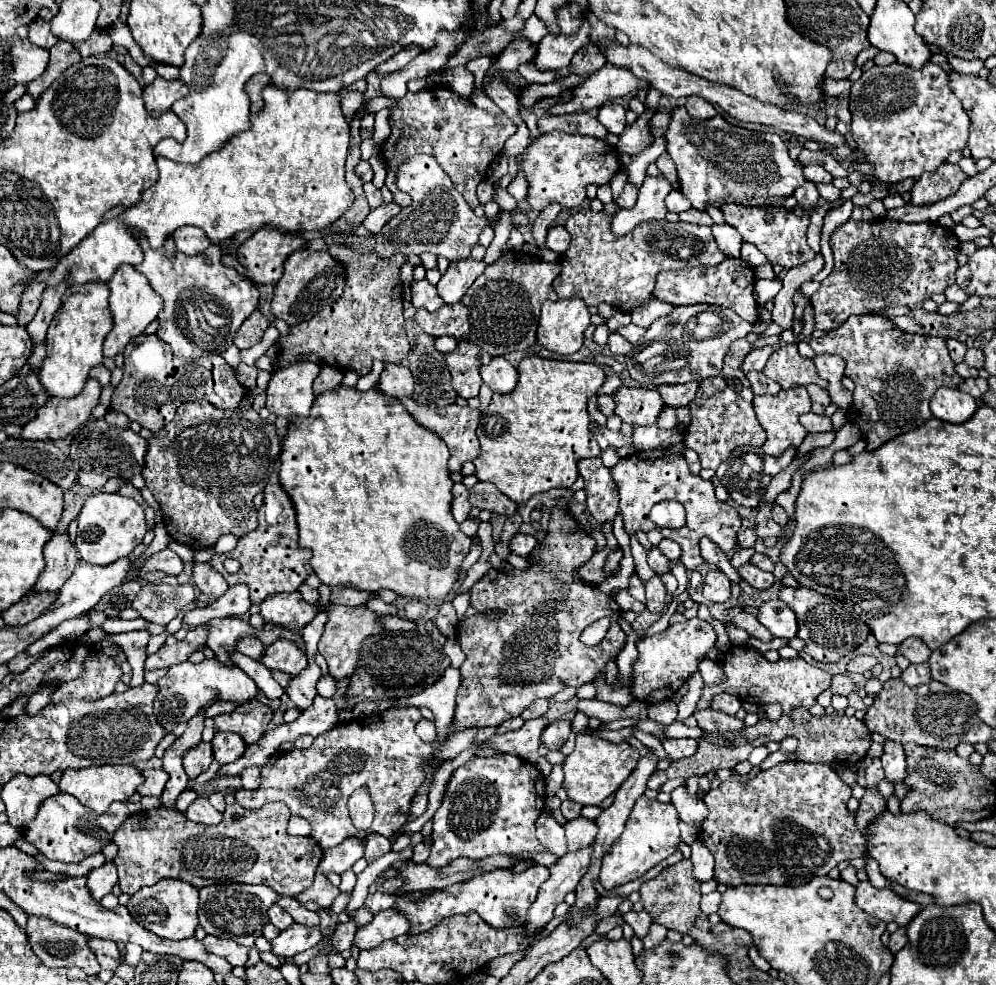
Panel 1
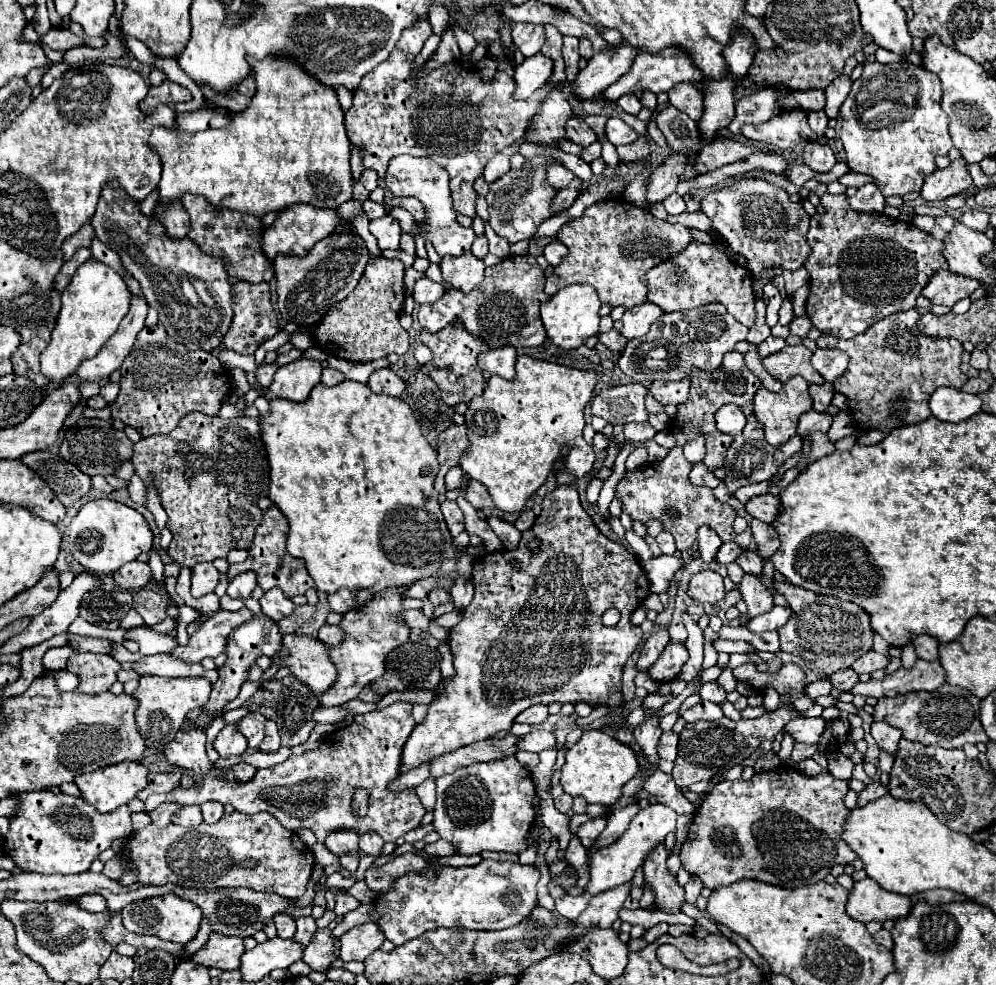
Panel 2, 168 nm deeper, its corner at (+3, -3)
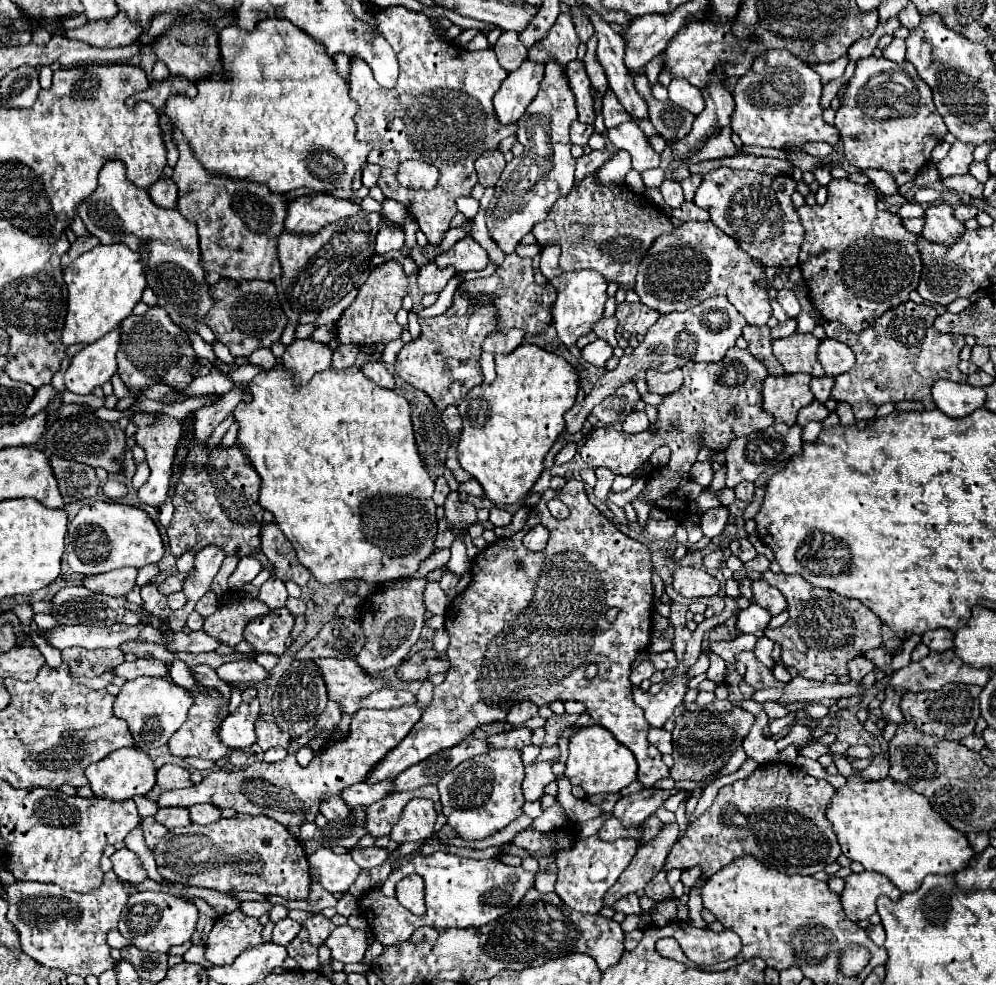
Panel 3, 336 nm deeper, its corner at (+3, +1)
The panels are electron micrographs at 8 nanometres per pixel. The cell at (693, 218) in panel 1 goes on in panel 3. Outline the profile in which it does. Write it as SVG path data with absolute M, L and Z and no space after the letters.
M684 201L682 207L672 211L672 215L680 221L708 221L708 213L700 209L694 201Z

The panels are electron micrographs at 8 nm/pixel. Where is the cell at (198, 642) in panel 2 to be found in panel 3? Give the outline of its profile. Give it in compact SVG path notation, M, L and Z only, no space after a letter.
M242 591L226 593L216 613L206 619L204 631L226 645L238 645L244 639L244 627L266 613L270 613L270 609L262 601L250 599Z

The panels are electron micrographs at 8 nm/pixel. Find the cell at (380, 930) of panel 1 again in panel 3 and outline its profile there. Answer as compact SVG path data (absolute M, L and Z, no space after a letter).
M350 925L336 927L324 945L330 949L330 955L340 963L360 963L366 951L366 931L352 929Z

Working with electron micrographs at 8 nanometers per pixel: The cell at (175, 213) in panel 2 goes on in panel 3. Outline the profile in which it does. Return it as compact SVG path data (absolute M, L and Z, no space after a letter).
M158 179L154 185L148 187L152 201L160 207L174 207L176 205L176 185L172 179Z

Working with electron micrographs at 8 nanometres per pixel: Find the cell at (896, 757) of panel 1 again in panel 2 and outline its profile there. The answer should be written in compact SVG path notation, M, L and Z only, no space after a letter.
M878 721L878 723L872 723L872 737L882 751L894 755L898 751L898 741L902 737L902 731L884 721Z

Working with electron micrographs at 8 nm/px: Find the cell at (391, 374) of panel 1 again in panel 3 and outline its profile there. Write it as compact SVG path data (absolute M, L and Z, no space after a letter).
M370 361L370 363L366 363L362 367L362 371L376 385L386 387L386 389L394 389L394 377L388 373L388 369L386 369L386 365L382 361Z

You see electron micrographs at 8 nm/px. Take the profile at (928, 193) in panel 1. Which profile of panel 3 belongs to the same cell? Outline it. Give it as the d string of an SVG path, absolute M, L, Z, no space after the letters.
M962 141L952 143L952 149L948 151L948 155L936 165L940 177L952 177L952 175L966 175L968 173L968 165L974 161L972 153L974 153L974 145L966 145Z

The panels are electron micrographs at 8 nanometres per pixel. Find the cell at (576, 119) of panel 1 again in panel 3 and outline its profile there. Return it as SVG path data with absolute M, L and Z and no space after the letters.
M574 121L574 125L570 125L570 141L572 141L574 145L584 147L584 145L588 145L588 139L590 139L592 131L594 131L594 129L592 129L590 125L584 125L584 123L580 123L580 121Z

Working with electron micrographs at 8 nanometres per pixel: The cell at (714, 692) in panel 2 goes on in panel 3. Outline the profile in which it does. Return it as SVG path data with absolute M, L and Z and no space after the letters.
M714 653L708 655L710 657L710 669L708 669L708 679L716 681L716 683L722 683L724 681L724 675L726 675L726 661Z

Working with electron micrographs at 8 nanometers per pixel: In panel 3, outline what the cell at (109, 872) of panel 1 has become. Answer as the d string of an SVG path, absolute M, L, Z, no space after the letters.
M118 849L110 859L114 863L114 873L118 877L122 877L122 881L126 881L126 883L138 885L148 877L140 859L130 849Z

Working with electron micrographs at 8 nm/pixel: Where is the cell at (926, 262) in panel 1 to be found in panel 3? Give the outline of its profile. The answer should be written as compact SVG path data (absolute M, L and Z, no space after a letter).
M832 179L828 185L828 201L824 205L798 207L798 217L804 227L804 241L800 245L800 271L808 287L812 305L828 319L840 321L846 329L860 333L880 313L908 299L908 293L918 287L922 261L918 255L918 235L906 231L900 217L892 211L876 209L876 189L858 185L848 179Z

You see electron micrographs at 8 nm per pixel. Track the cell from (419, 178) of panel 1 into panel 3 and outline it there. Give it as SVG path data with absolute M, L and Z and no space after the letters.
M404 161L398 169L398 181L412 189L432 189L438 181L438 169L424 161Z

